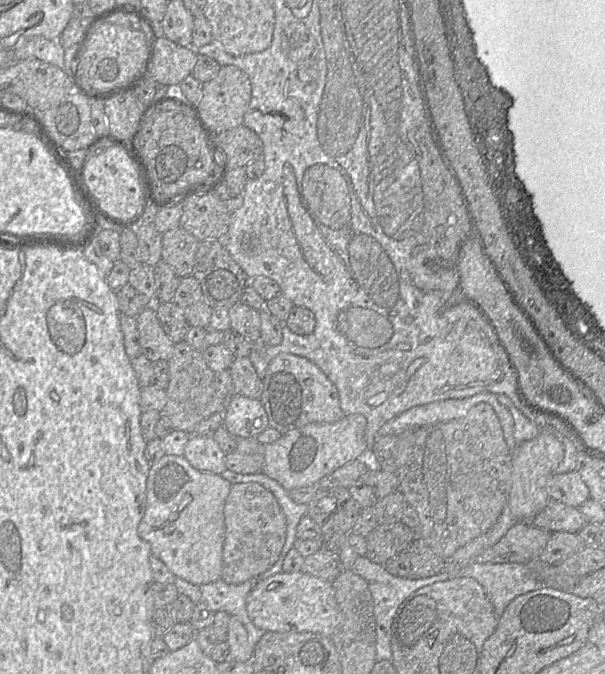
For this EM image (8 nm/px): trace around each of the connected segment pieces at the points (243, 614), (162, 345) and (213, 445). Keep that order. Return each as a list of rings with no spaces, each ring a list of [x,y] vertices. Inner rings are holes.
[[[285,557],[277,561],[265,572],[240,584],[228,584],[223,579],[199,585],[202,601],[214,612],[225,611],[237,617],[245,626],[249,642],[255,646],[266,631],[257,628],[250,620],[246,610],[246,597],[260,581],[282,571]]]
[[[145,306],[136,317],[141,354],[151,362],[168,361],[174,342],[167,336],[157,317],[155,307]]]
[[[193,434],[185,445],[183,456],[195,469],[220,475],[226,470],[225,455],[213,437]]]

